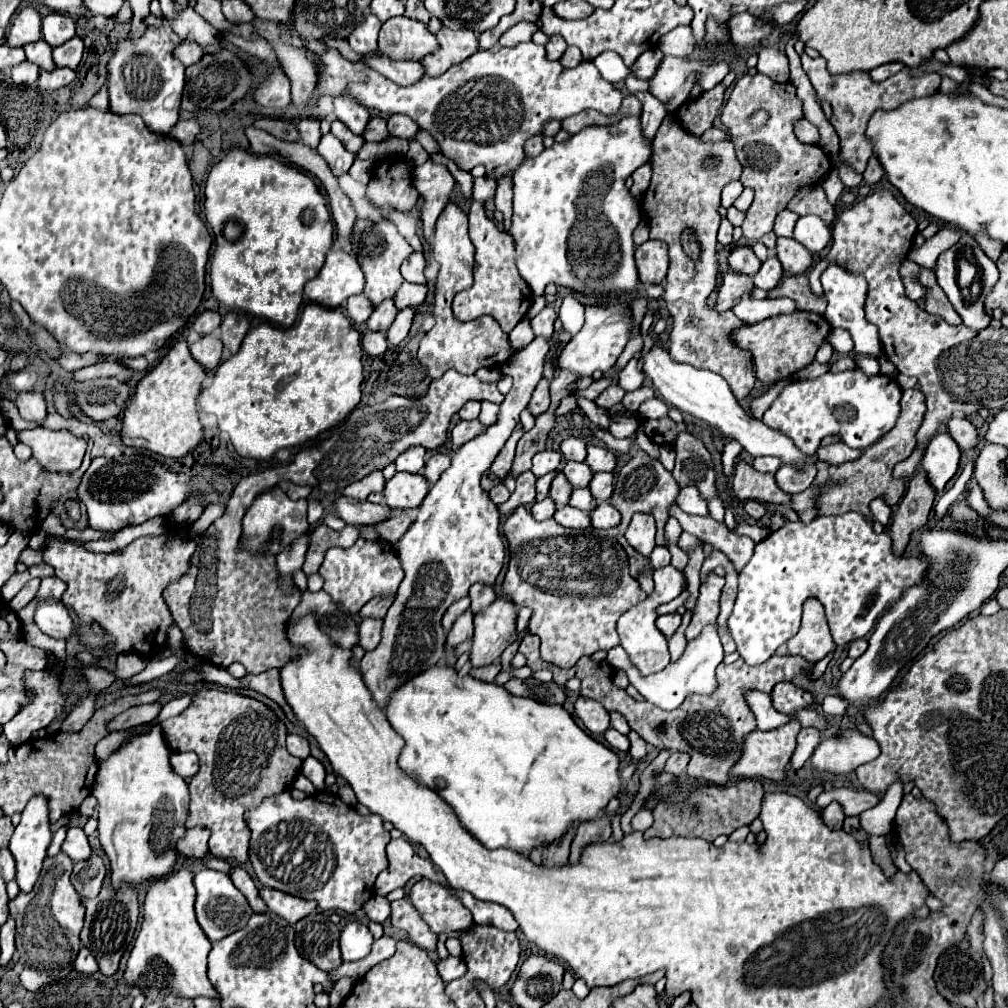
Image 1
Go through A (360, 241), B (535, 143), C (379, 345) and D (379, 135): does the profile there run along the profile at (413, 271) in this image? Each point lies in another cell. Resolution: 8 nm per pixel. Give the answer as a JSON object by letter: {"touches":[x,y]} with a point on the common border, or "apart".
{"A":{"touches":[401,265]},"B":"apart","C":"apart","D":"apart"}

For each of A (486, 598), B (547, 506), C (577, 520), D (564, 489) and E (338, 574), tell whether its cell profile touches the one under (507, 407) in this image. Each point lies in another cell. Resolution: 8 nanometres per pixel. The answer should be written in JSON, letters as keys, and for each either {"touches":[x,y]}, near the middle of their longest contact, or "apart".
{"A":{"touches":[478,582]},"B":"apart","C":"apart","D":"apart","E":{"touches":[402,569]}}

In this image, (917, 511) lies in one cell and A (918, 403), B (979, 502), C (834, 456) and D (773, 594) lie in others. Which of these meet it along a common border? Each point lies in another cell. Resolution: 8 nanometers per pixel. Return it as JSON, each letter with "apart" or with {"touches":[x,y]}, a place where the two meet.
{"A":{"touches":[902,496]},"B":"apart","C":"apart","D":{"touches":[891,545]}}

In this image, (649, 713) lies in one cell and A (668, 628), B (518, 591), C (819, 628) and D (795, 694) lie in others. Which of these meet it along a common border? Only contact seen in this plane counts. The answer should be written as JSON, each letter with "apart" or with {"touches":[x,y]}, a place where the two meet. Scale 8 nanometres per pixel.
{"A":"apart","B":{"touches":[550,662]},"C":{"touches":[801,656]},"D":{"touches":[777,683]}}

